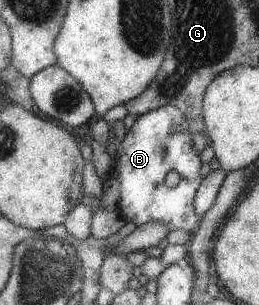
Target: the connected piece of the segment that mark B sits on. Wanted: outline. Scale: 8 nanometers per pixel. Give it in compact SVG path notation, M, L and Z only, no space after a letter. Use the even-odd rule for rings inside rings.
M164 105L138 115L125 132L125 137L118 146L118 164L116 167L114 162L113 168L120 181L116 209L121 214L121 222L131 222L138 226L148 221L162 221L169 226L170 231L180 229L188 233L197 228L201 216L194 212L193 198L202 180L202 160L192 148L192 134L186 126L187 116L181 110ZM174 124L183 129L172 134ZM170 170L175 170L181 179L174 188L164 185L164 176Z

